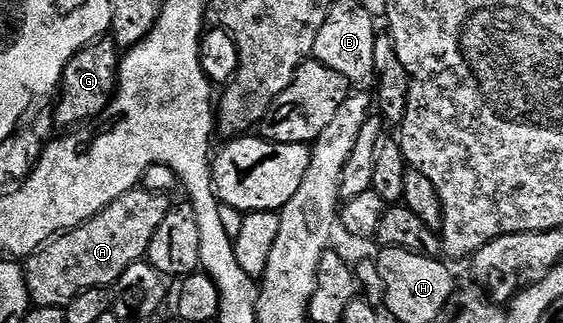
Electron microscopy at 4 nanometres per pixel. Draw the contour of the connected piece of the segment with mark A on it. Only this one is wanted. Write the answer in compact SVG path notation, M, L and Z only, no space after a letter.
M139 187L108 203L104 211L80 227L47 241L24 261L31 302L37 307L65 307L80 291L113 286L128 267L149 254L152 235L156 235L156 227L164 223L164 215L168 215L171 204L167 194L150 193Z

